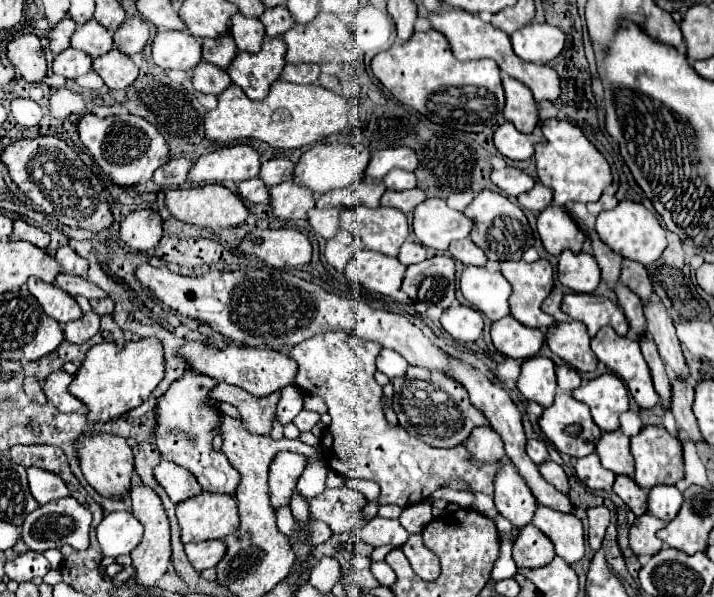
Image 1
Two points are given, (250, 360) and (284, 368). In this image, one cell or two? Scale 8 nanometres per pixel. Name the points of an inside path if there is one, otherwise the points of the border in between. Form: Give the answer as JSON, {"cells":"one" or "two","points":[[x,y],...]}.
{"cells":"one","points":[[267,365]]}

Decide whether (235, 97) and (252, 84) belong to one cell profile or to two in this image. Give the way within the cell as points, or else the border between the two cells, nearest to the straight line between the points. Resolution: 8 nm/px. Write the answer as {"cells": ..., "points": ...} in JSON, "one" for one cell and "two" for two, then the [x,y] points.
{"cells":"two","points":[[232,83],[240,86],[251,100],[261,101],[268,96],[271,84],[275,80],[280,79]]}

